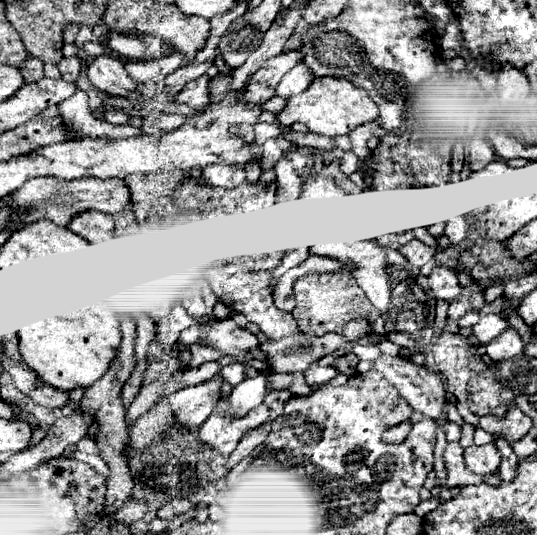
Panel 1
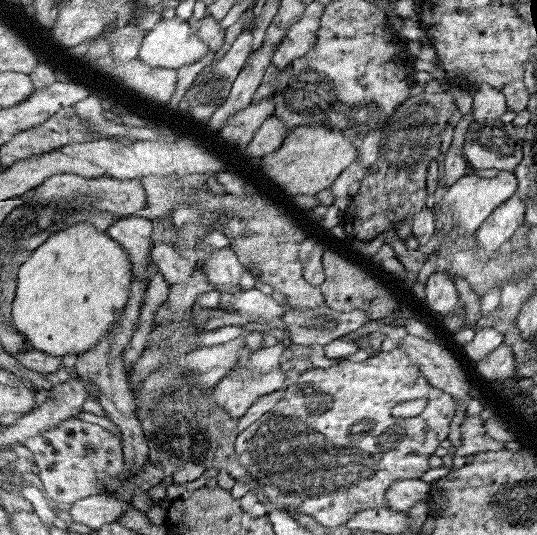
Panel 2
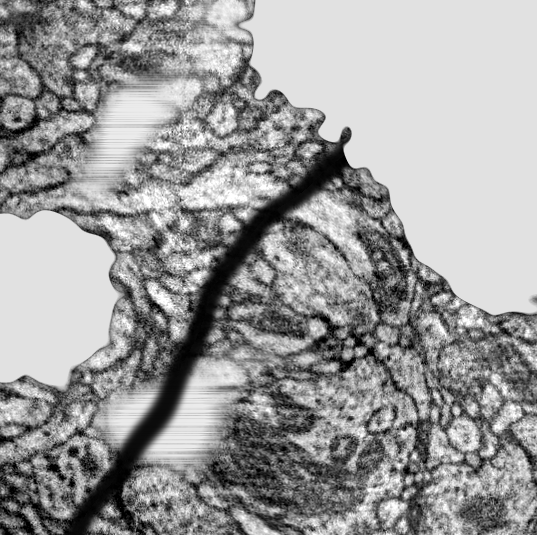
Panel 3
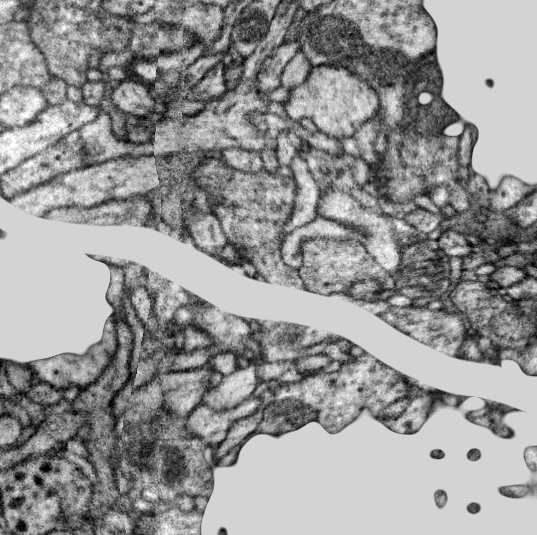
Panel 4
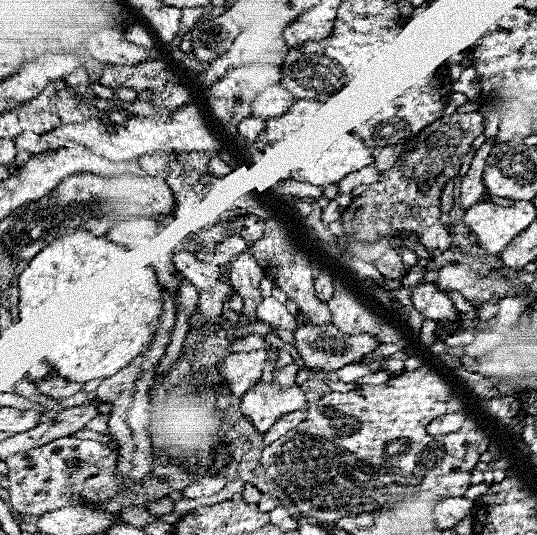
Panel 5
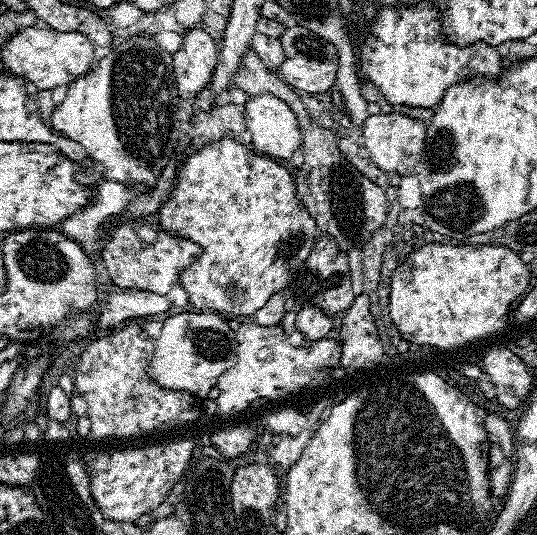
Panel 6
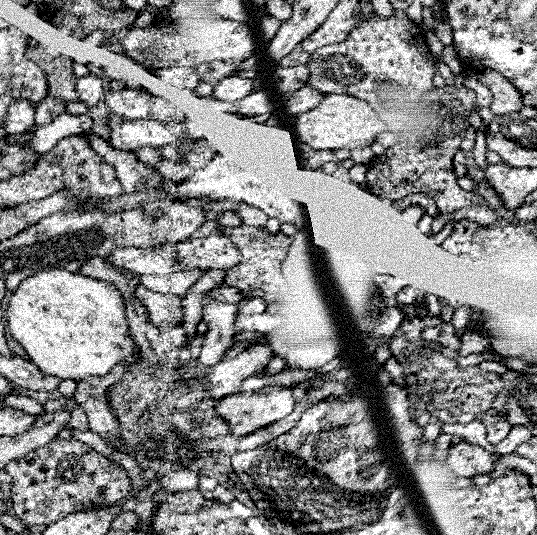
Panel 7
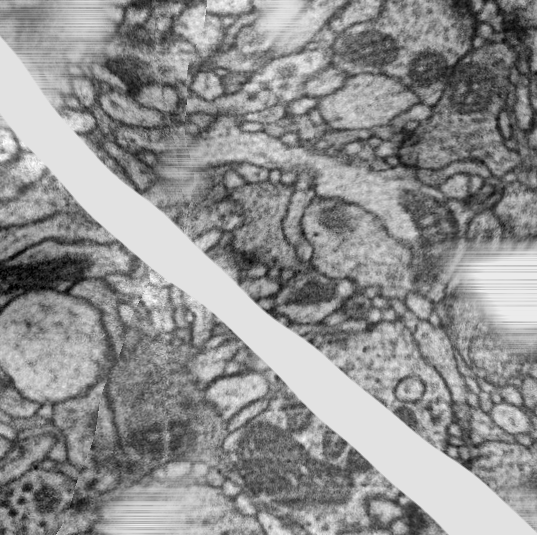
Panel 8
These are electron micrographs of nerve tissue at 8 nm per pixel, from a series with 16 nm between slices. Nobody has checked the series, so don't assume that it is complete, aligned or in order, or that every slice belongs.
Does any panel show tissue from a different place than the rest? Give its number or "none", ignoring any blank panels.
6

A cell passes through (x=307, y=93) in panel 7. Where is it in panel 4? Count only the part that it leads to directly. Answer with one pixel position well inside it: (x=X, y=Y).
(x=298, y=68)

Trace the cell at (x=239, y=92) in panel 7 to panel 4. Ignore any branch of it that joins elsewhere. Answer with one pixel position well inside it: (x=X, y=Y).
(x=212, y=85)

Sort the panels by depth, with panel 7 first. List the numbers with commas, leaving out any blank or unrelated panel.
7, 8, 3, 5, 2, 1, 4

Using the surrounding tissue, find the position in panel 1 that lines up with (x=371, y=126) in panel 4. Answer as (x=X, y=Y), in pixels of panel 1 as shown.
(x=366, y=128)

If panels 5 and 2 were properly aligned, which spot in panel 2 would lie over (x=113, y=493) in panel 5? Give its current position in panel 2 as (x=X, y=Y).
(x=126, y=480)

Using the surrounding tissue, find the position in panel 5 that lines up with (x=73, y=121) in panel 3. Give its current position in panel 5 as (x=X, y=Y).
(x=59, y=64)

